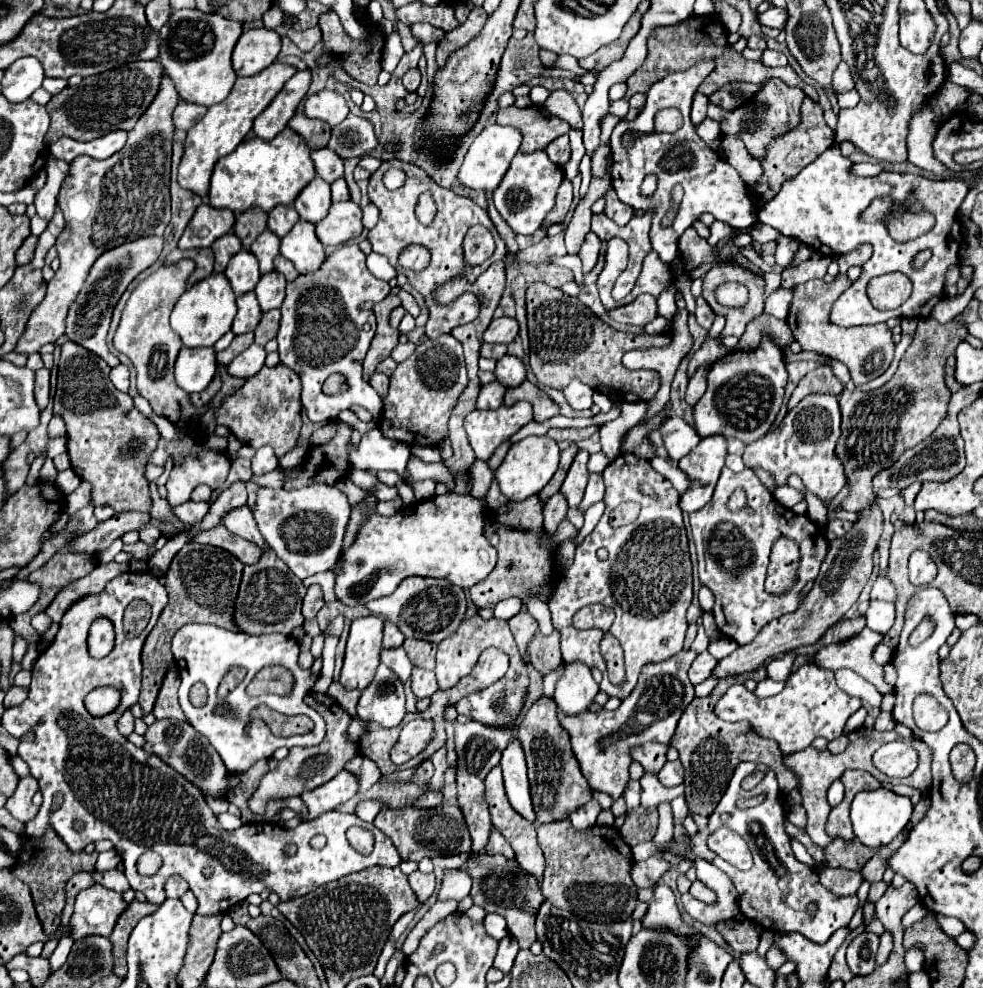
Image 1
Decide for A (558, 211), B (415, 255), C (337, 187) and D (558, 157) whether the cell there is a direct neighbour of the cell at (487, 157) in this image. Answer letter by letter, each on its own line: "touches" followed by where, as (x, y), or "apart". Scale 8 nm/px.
A: apart
B: apart
C: apart
D: apart

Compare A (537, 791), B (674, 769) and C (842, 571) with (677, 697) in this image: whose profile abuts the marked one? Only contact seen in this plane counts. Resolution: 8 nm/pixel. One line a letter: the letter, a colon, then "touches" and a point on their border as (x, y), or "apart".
A: touches (572, 749)
B: apart
C: touches (688, 669)

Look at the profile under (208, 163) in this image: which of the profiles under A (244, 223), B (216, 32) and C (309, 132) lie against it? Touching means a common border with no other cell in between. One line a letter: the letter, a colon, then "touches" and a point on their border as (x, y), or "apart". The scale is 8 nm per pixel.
A: apart
B: touches (227, 96)
C: apart

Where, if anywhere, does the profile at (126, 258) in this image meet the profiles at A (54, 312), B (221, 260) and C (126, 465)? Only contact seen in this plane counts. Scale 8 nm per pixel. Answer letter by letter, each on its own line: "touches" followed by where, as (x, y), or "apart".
A: touches (91, 268)
B: apart
C: touches (92, 352)

